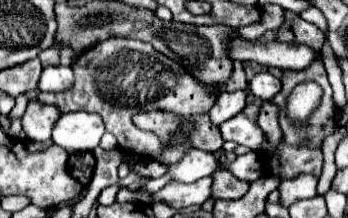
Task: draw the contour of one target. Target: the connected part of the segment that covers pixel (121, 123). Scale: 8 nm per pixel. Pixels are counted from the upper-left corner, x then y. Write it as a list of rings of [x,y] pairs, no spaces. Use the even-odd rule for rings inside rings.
[[[108,38],[104,42],[98,42],[90,50],[80,52],[72,68],[76,82],[70,90],[58,94],[44,92],[44,96],[38,96],[38,100],[42,104],[54,104],[62,112],[74,112],[82,108],[86,112],[96,112],[104,118],[106,132],[116,136],[120,150],[124,152],[134,150],[136,156],[160,158],[168,164],[176,162],[176,158],[180,158],[180,154],[184,154],[184,150],[188,150],[190,146],[188,144],[174,148],[160,146],[156,134],[138,130],[132,122],[132,114],[148,112],[148,110],[172,110],[174,114],[192,120],[196,114],[208,112],[218,96],[216,92],[212,92],[210,86],[198,84],[174,60],[156,52],[152,44],[134,38]]]

